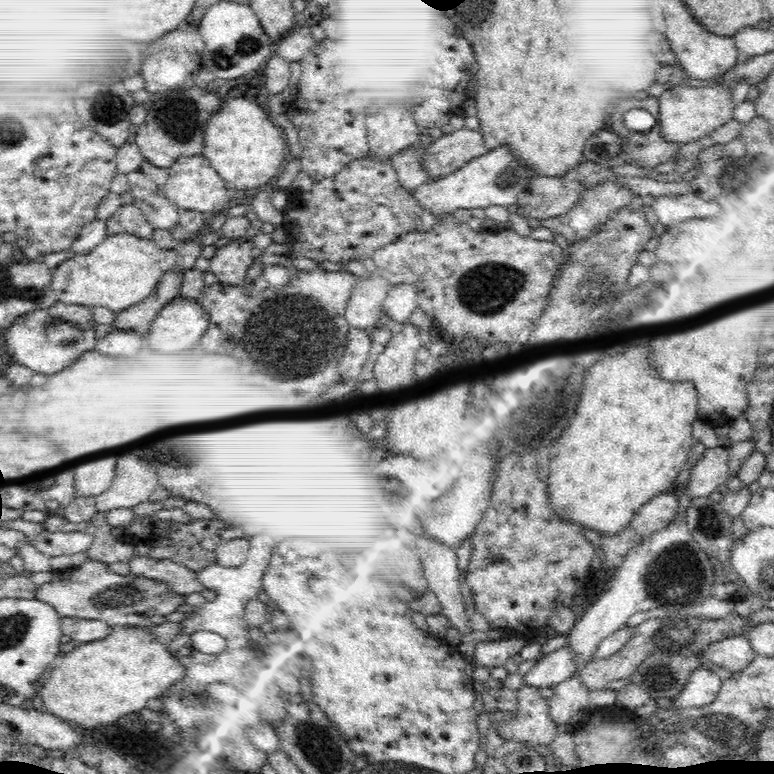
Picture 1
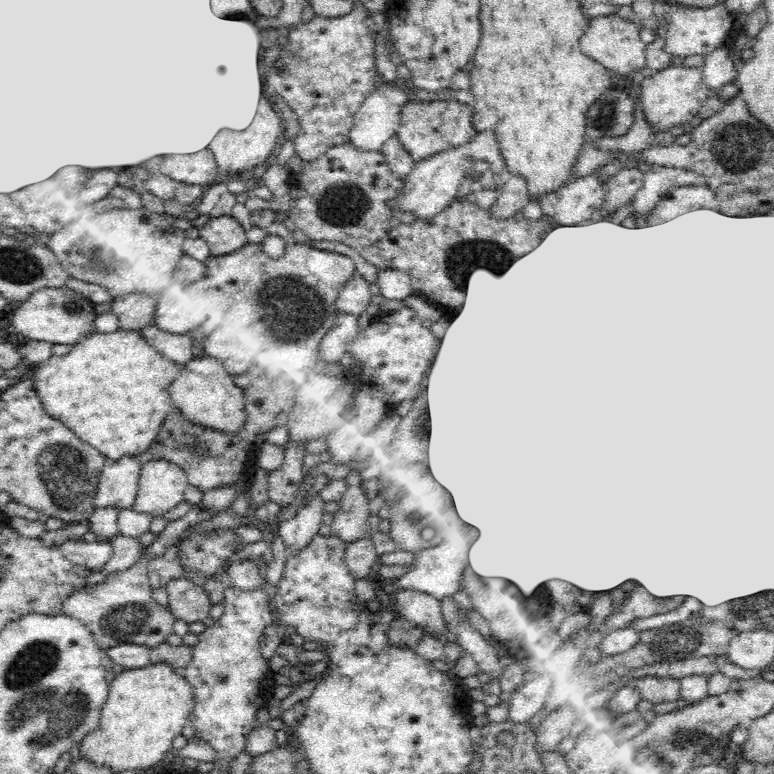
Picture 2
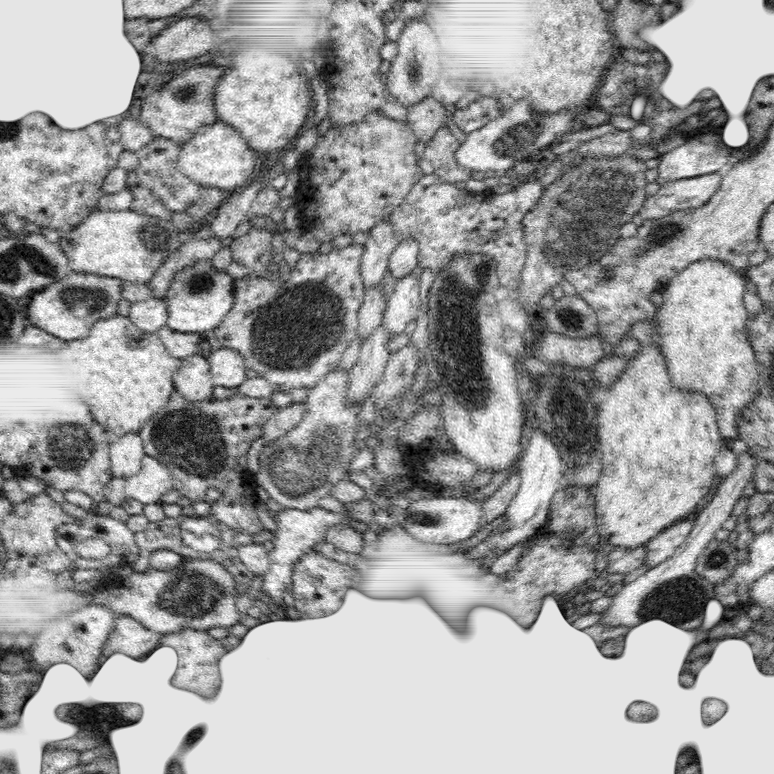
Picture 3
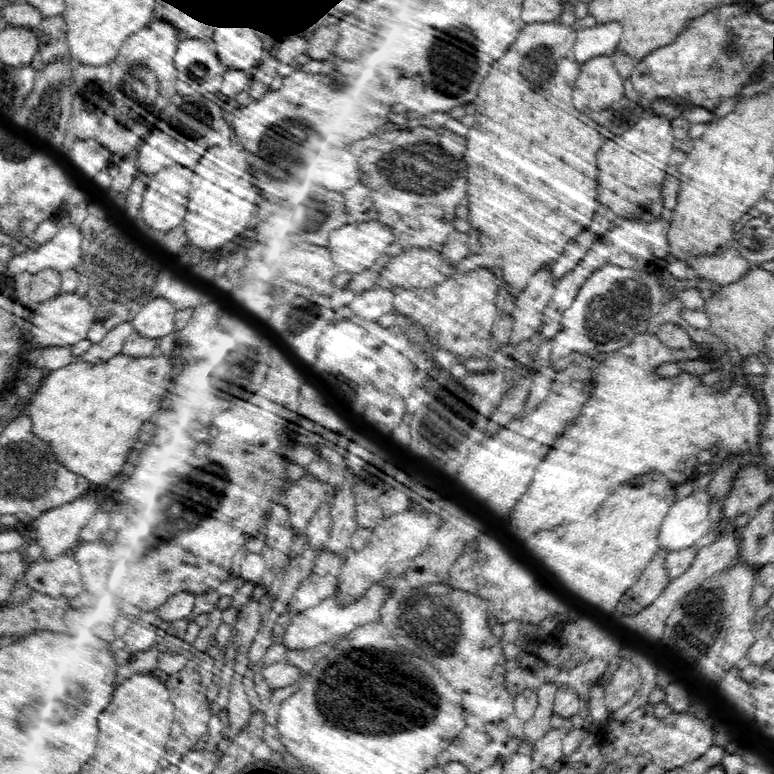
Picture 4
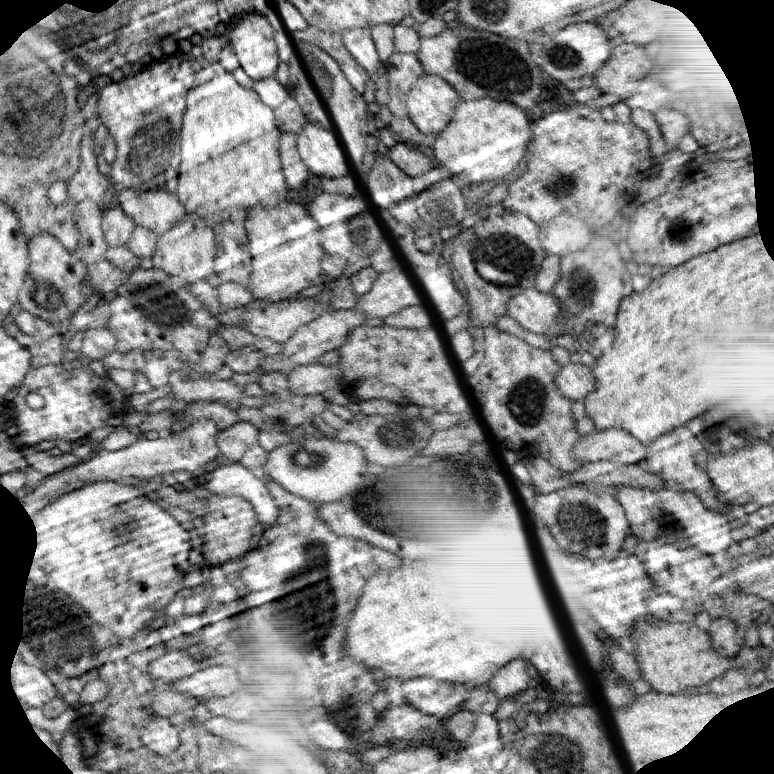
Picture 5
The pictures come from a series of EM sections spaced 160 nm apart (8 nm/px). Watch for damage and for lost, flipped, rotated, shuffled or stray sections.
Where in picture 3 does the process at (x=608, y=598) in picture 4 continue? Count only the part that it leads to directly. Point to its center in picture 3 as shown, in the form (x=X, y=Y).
(x=657, y=452)

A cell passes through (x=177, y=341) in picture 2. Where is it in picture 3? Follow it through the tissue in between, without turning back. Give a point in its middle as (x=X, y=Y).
(x=180, y=345)

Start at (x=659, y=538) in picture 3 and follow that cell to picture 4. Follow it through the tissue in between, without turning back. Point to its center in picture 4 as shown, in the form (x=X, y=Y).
(x=651, y=585)

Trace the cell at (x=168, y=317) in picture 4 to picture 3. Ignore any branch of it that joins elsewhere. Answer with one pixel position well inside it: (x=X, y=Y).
(x=198, y=300)

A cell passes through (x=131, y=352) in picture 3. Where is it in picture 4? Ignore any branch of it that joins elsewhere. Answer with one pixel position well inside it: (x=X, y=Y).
(x=96, y=412)

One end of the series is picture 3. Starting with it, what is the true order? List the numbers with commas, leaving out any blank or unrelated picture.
3, 1, 2, 5, 4

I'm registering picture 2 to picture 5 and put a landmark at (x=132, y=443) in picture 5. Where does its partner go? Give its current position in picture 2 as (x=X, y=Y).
(x=297, y=655)

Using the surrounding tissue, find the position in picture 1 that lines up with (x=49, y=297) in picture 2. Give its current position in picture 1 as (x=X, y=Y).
(x=38, y=321)

